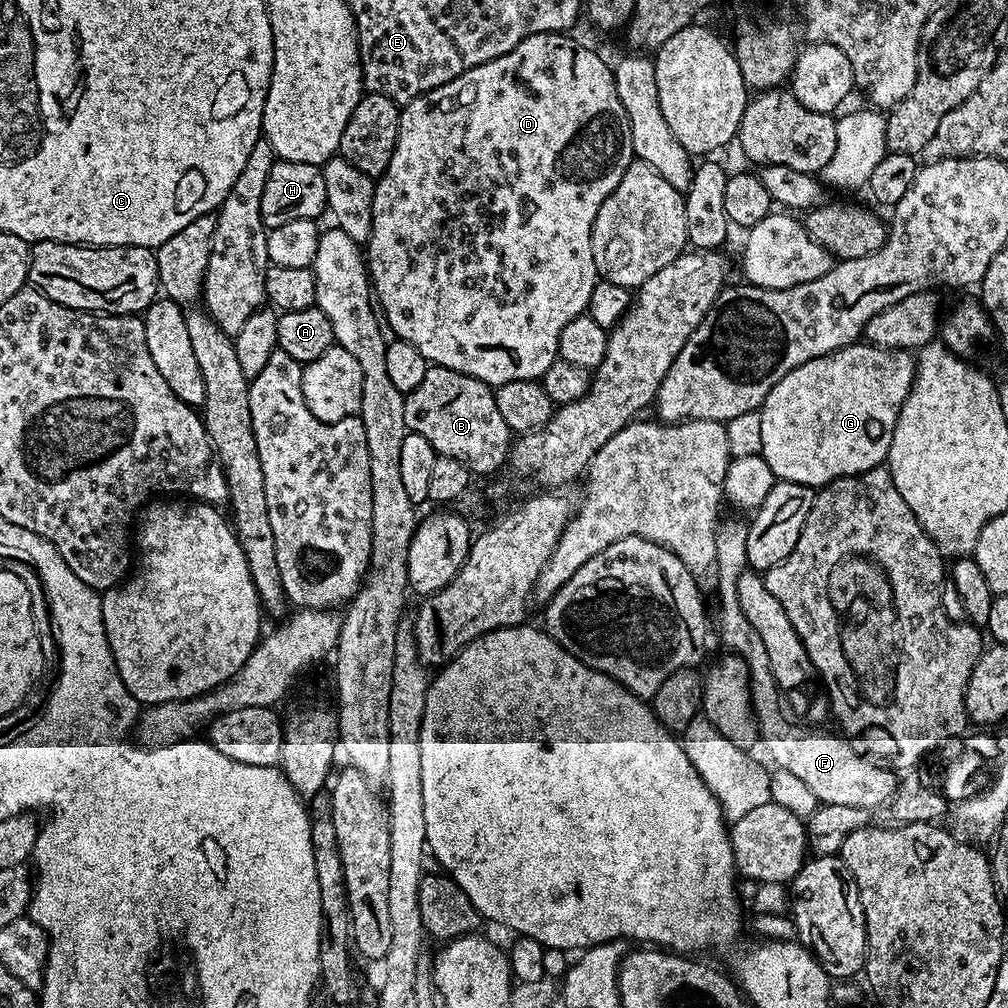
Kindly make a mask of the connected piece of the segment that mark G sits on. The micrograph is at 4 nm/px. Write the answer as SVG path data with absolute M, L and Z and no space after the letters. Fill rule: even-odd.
M857 342L848 344L836 352L831 352L828 356L819 356L786 374L766 394L764 403L760 405L760 425L762 426L762 450L760 455L770 466L770 470L775 474L777 481L789 480L795 484L807 484L813 490L819 490L832 480L840 476L857 476L859 472L865 472L871 468L881 467L888 459L890 442L892 441L892 431L898 422L900 408L906 402L906 398L912 389L912 380L916 376L916 361L911 351L903 348L878 348L875 344L867 342Z

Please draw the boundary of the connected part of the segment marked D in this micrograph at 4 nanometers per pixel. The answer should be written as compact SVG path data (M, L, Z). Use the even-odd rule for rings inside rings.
M558 32L534 34L530 38L518 42L518 46L514 46L514 50L510 50L482 66L474 66L462 73L458 78L454 78L434 90L424 92L421 96L415 96L411 102L403 105L400 113L400 129L394 146L394 154L390 158L390 166L386 166L384 173L375 181L372 229L366 245L366 263L370 284L374 289L374 296L378 301L378 308L383 319L386 324L386 319L388 319L389 326L396 331L395 335L401 340L410 342L410 346L414 346L428 359L429 365L437 364L438 366L446 366L450 370L458 370L462 374L470 374L490 386L505 384L506 382L518 382L519 380L539 380L540 377L546 374L550 362L558 359L558 338L562 334L562 326L566 326L566 322L574 322L574 318L585 315L590 302L590 294L594 294L594 286L598 279L596 263L594 262L594 250L592 249L594 218L598 218L598 210L602 206L602 202L606 202L606 198L612 193L614 186L618 186L618 182L622 182L622 174L626 174L628 167L634 163L630 122L626 110L622 110L622 101L619 100L618 90L614 86L613 69L598 53L591 52L590 49L583 48L580 44L575 44L570 37L571 35Z

